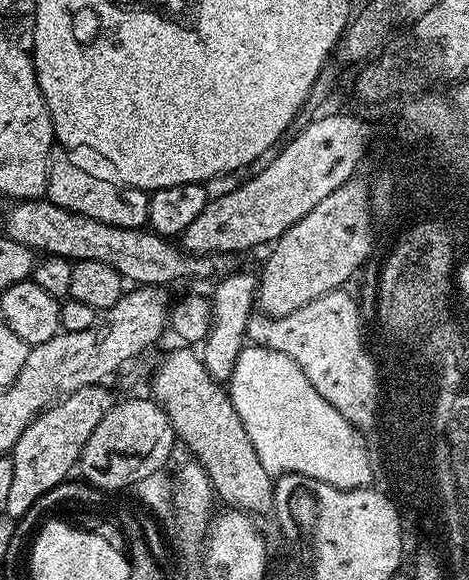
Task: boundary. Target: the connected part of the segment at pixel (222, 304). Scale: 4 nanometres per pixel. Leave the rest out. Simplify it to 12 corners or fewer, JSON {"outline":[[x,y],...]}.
{"outline":[[236,269],[214,285],[201,358],[227,381],[248,342],[257,279]]}

